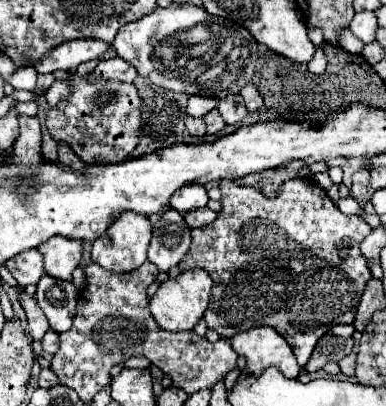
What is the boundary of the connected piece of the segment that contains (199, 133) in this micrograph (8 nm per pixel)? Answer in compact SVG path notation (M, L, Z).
M185 117L185 125L187 125L187 131L189 131L193 137L203 137L203 135L205 135L205 123L203 123L203 119Z

